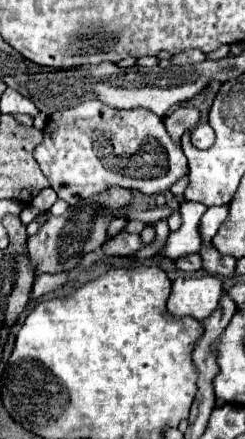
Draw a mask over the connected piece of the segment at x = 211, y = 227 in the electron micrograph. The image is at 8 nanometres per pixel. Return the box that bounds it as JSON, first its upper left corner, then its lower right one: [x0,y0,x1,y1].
[199,205,228,243]

